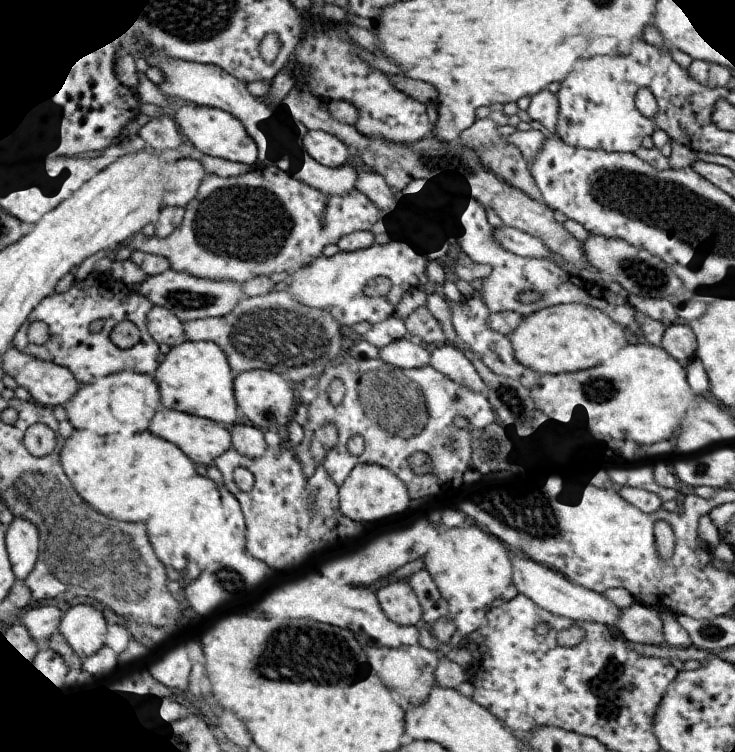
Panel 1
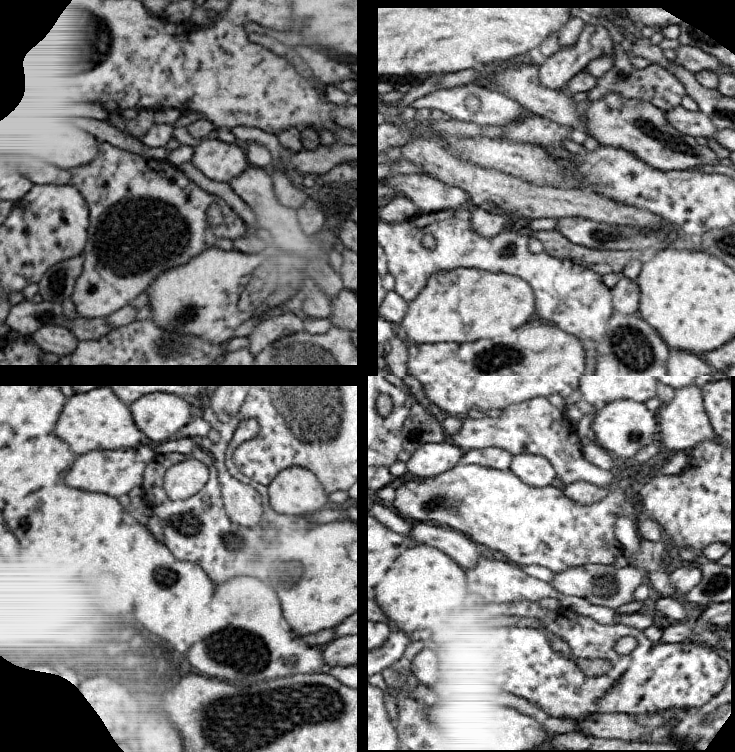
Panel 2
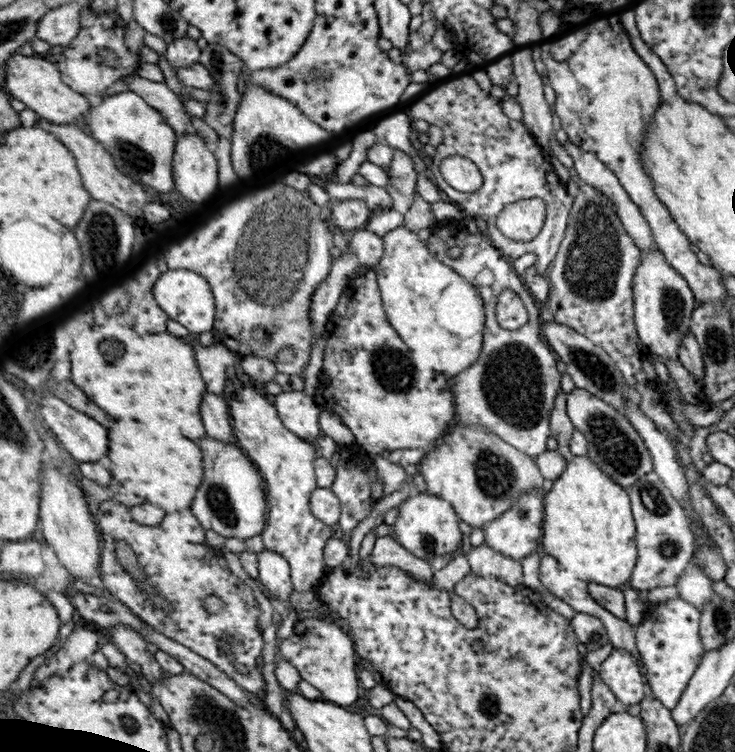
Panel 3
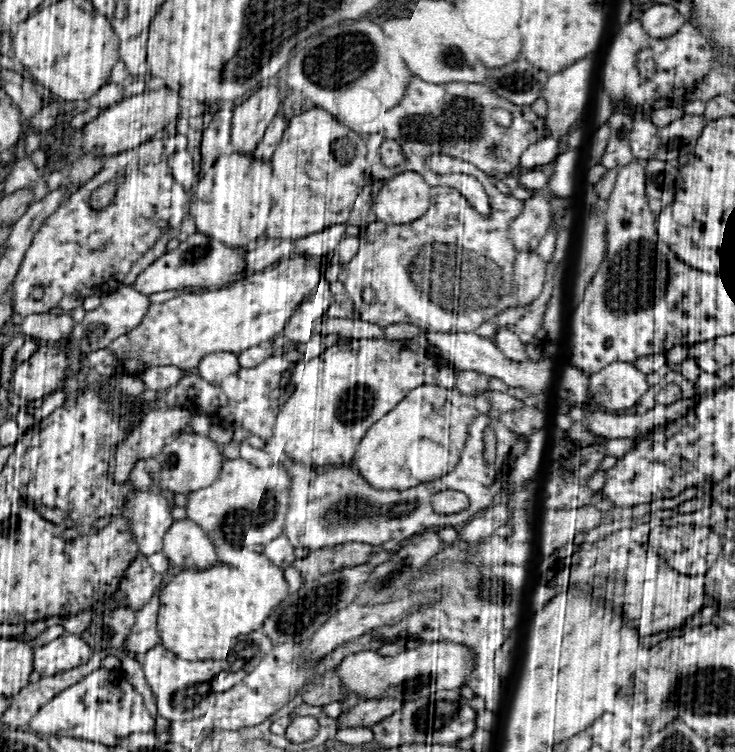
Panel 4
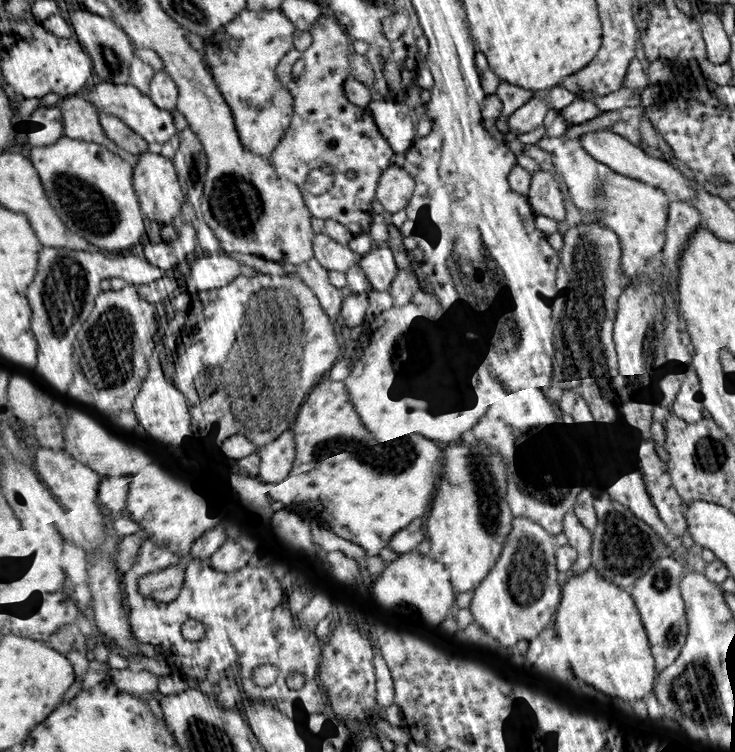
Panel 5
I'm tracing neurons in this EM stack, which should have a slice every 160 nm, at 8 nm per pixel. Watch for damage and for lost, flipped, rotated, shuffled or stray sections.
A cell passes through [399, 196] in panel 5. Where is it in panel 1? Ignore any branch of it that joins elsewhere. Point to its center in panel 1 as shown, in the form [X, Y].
[323, 148]

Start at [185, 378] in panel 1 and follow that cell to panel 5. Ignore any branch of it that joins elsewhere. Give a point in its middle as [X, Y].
[94, 191]

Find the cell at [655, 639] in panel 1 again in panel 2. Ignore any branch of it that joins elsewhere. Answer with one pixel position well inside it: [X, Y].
[606, 586]

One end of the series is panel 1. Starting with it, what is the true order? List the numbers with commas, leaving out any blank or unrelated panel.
1, 2, 4, 3, 5

